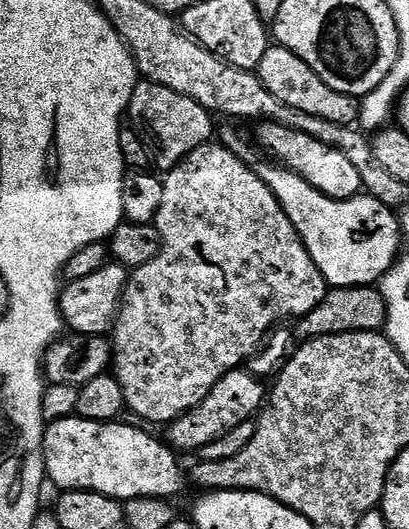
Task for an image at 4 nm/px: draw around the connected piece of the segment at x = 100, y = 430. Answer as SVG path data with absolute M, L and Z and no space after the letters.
M75 416L66 420L47 423L44 431L44 473L47 481L65 490L93 490L111 498L127 500L129 498L175 499L175 494L184 486L186 474L180 471L176 463L177 455L163 441L151 438L144 430L136 426L123 426L123 421L95 422Z

